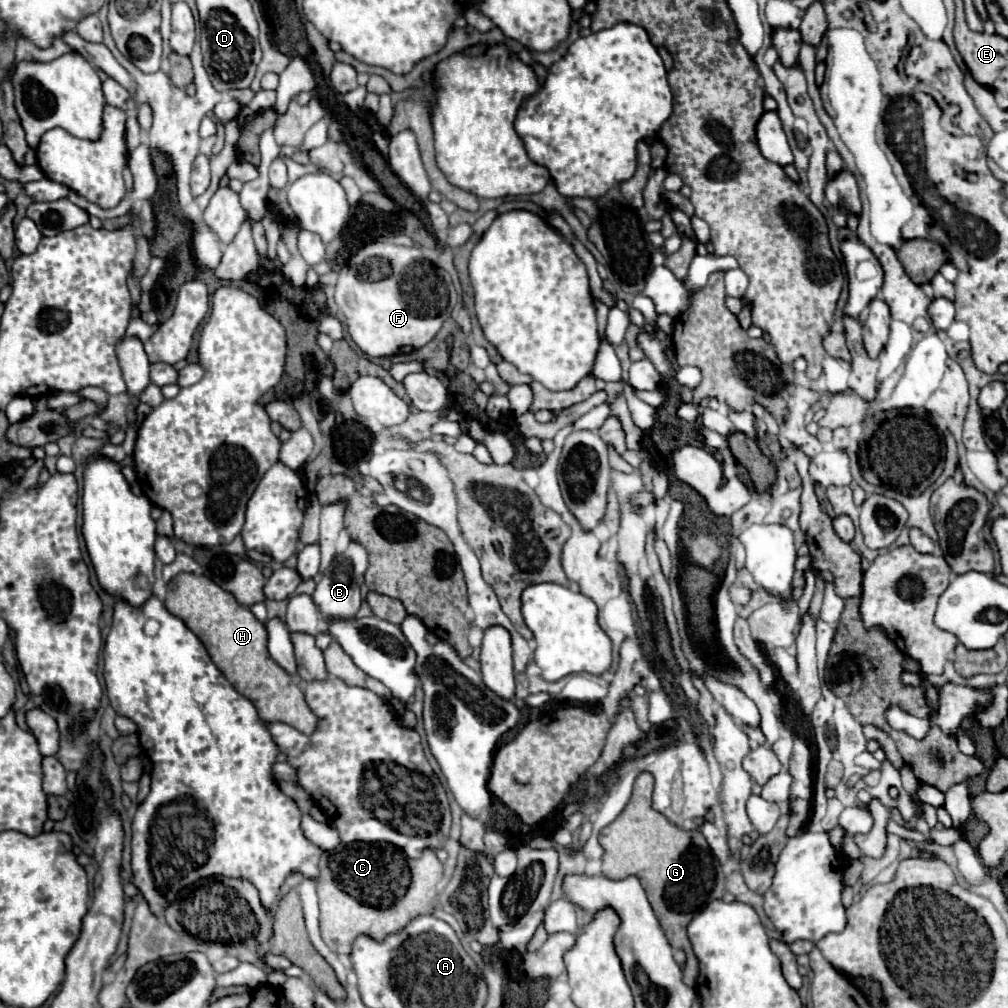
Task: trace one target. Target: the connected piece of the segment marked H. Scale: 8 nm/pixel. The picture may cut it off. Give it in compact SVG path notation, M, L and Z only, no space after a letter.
M182 572L168 582L164 604L204 642L212 662L216 662L218 670L232 682L232 686L236 686L236 690L256 706L260 720L284 722L304 734L310 734L316 728L316 716L308 708L302 690L268 654L266 626L256 620L248 608L240 606L232 594L206 576Z

